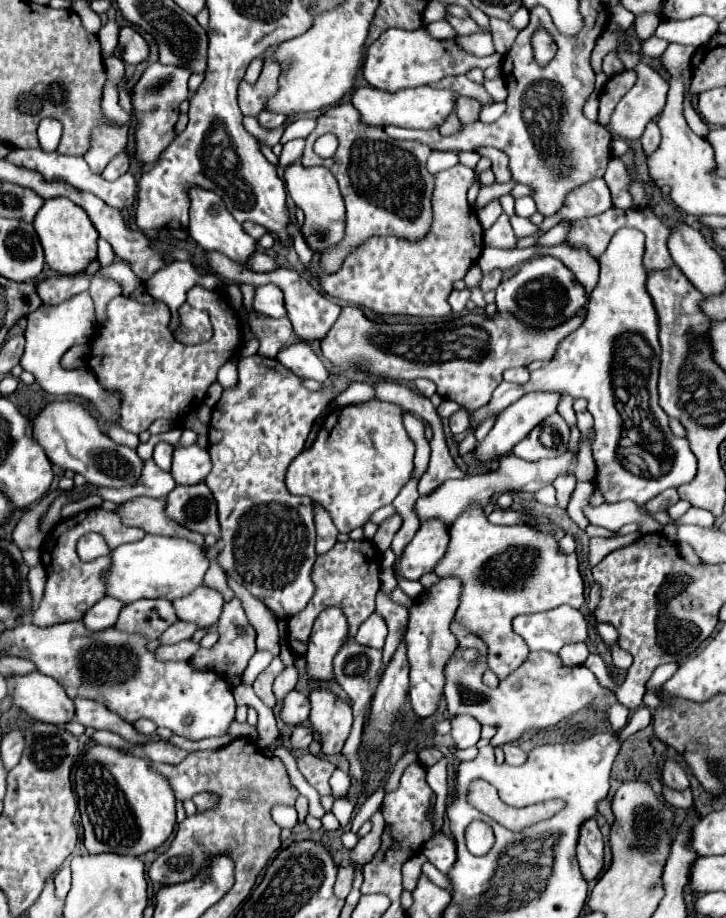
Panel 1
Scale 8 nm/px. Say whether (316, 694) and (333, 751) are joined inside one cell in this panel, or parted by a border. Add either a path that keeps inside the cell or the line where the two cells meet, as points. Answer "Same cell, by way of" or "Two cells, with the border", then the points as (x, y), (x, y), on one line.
Same cell, by way of (333, 738), (331, 750)

